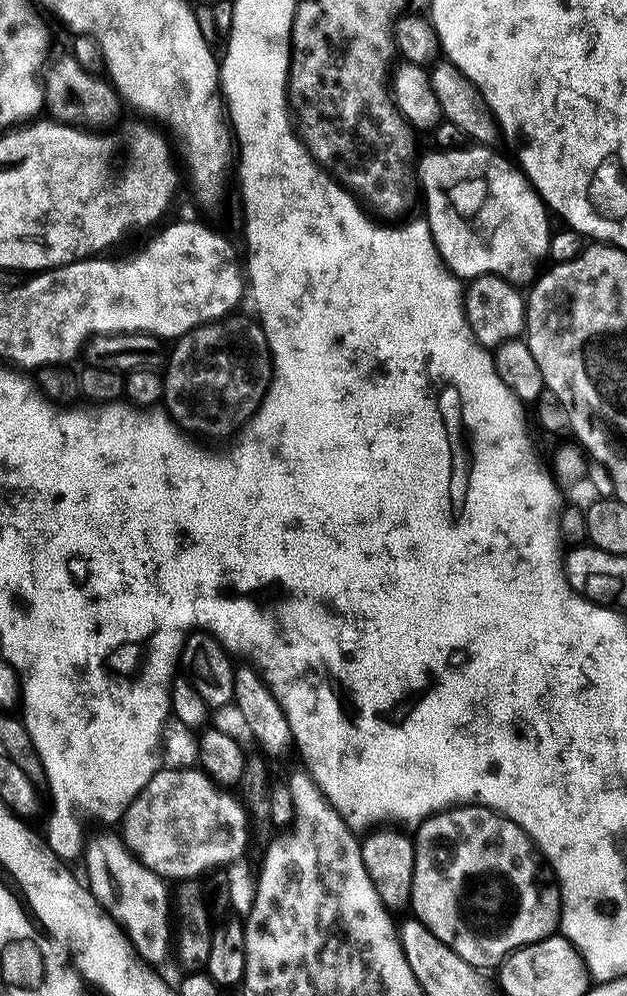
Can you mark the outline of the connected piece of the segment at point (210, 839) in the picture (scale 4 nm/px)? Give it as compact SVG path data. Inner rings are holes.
M161 767L124 811L123 842L137 860L169 881L200 878L211 868L232 865L245 855L250 833L248 813L228 792L199 767Z

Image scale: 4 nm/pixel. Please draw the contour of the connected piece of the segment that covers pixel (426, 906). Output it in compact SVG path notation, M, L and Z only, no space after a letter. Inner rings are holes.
M453 806L419 821L417 828L410 912L458 958L481 970L495 969L504 957L559 929L560 886L542 867L542 857L532 839L510 818L479 806Z

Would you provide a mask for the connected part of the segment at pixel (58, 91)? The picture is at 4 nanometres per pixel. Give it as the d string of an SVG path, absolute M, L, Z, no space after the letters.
M64 54L61 60L55 60L47 65L42 76L44 103L51 119L61 124L88 126L108 124L119 114L122 101L107 79L101 78L97 73L82 70L82 66L78 66L71 54Z

